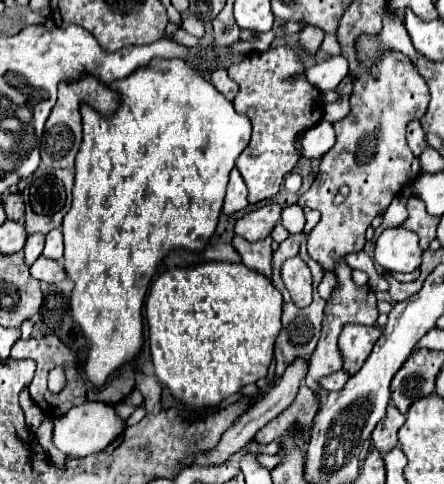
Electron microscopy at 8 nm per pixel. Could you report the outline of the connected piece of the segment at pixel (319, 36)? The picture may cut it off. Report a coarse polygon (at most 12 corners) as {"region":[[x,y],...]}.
{"region":[[315,26],[299,32],[299,44],[317,52],[325,32]]}

